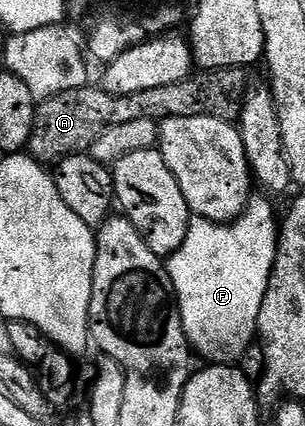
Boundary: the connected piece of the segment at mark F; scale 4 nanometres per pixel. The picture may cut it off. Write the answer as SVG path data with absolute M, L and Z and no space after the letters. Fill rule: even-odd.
M255 195L247 203L247 209L235 221L192 220L185 243L174 255L166 258L165 268L179 299L179 310L183 320L183 330L187 344L196 354L199 353L211 363L227 363L235 357L250 341L257 337L257 319L261 315L261 303L265 303L265 291L273 271L273 263L279 246L280 222L271 207L272 198Z

